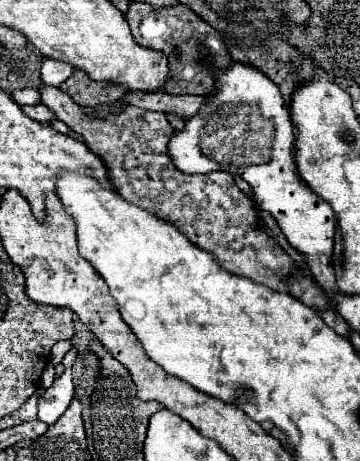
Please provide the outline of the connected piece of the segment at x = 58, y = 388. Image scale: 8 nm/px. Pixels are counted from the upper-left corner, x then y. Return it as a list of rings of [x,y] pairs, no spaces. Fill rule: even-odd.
[[[71,348],[65,355],[62,364],[65,367],[62,375],[54,377],[52,387],[48,387],[44,391],[44,395],[40,397],[38,403],[38,419],[52,425],[56,423],[62,413],[68,409],[72,397],[74,397],[74,383],[72,383],[72,365],[77,357],[75,348]]]

